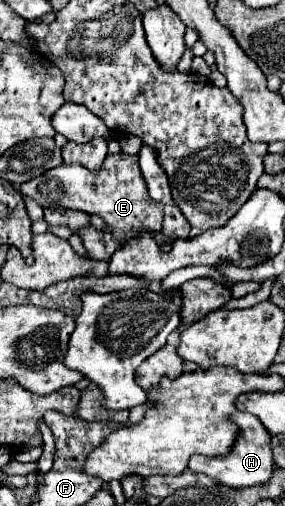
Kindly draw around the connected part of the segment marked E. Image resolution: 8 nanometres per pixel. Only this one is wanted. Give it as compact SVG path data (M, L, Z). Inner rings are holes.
M107 155L101 171L89 171L81 165L59 165L23 183L19 191L21 195L35 199L45 209L65 207L85 211L89 215L99 215L111 227L113 237L121 239L123 243L127 243L131 237L137 237L143 231L161 231L163 205L149 199L135 155Z

